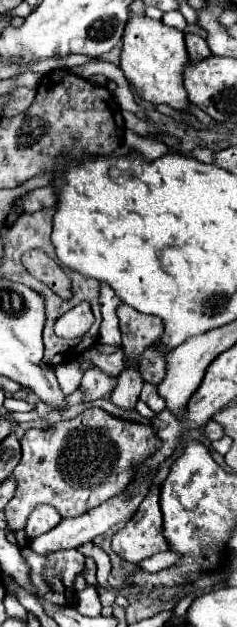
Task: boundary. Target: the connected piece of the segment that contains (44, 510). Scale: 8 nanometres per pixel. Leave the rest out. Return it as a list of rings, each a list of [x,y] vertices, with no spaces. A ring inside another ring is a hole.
[[[37,505],[37,507],[31,511],[29,519],[27,519],[25,533],[27,533],[29,539],[39,537],[39,535],[51,531],[53,527],[57,527],[57,525],[61,523],[61,519],[63,519],[63,517],[57,513],[55,507],[51,507],[51,505]]]

